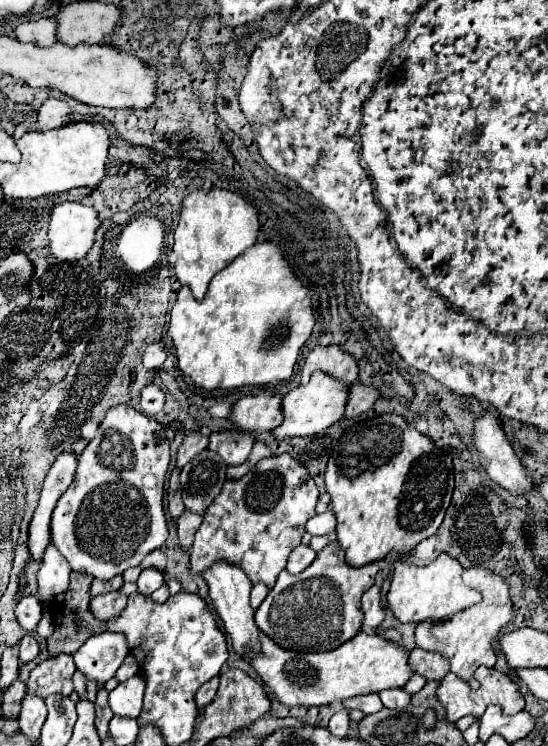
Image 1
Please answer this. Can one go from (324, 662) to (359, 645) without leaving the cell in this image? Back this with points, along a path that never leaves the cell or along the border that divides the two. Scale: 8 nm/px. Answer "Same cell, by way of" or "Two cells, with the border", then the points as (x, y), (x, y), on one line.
Same cell, by way of (343, 660)

